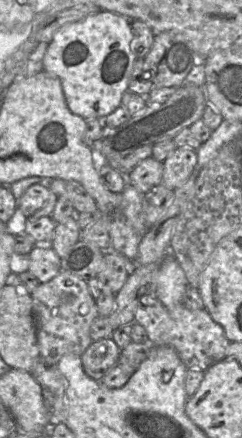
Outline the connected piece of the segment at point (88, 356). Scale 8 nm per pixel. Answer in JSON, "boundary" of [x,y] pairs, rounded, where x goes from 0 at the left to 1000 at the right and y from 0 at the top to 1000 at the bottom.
{"boundary":[[[463,772],[384,779],[331,813],[347,849],[397,870],[413,870],[434,854],[492,824],[500,797]]]}

